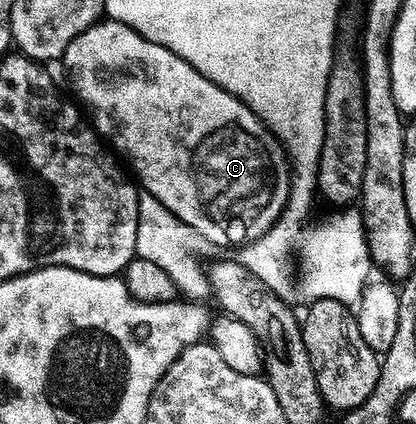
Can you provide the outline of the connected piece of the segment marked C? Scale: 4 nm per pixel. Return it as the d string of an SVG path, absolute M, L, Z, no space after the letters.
M105 19L78 34L66 46L62 64L68 67L72 84L84 99L92 127L128 159L127 167L136 171L139 187L154 194L193 233L201 232L212 244L243 246L272 229L288 204L289 155L280 139L238 98L210 82L178 54L142 38L117 20Z

